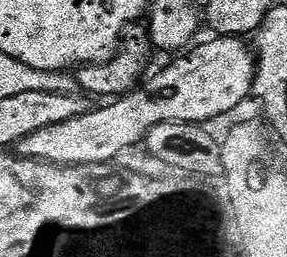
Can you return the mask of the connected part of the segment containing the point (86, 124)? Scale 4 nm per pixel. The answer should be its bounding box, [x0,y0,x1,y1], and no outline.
[16,37,255,167]

